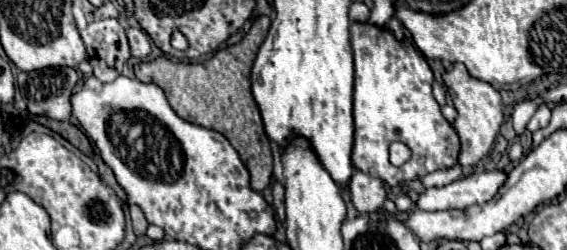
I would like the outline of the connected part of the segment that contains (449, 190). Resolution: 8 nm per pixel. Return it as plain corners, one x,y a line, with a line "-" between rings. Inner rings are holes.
481,171
469,177
457,179
443,187
431,187
419,193
417,209
421,211
447,211
465,209
475,203
485,203
493,199
499,187
505,183
507,175
503,171

